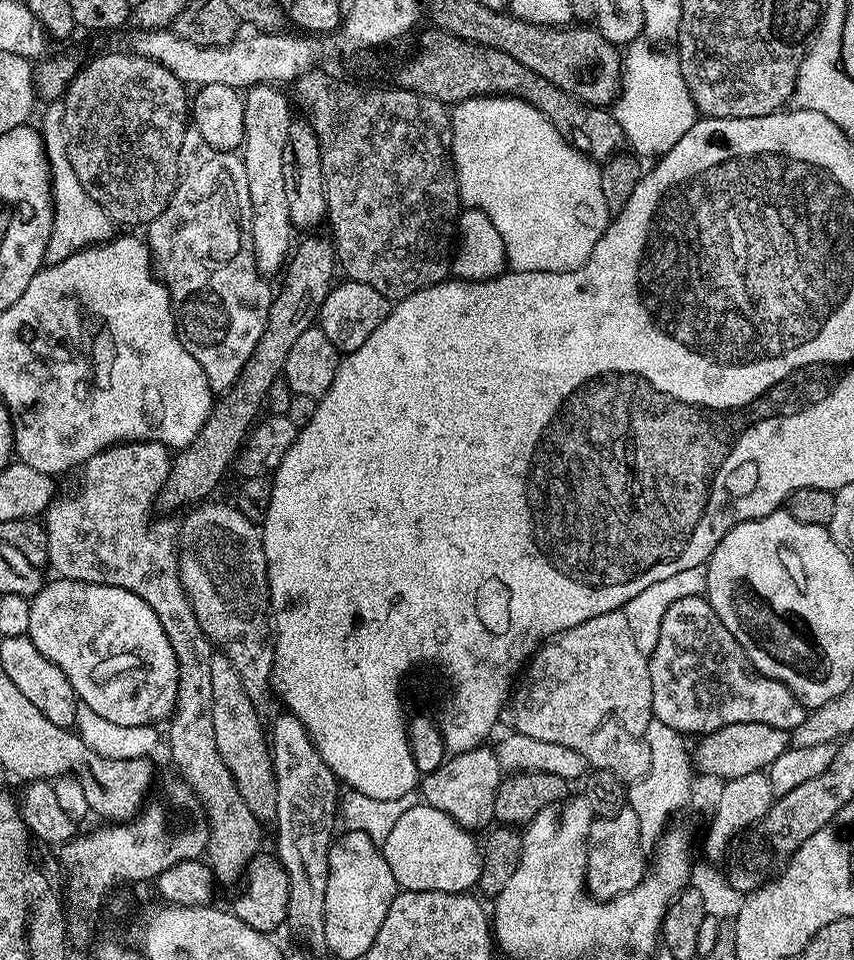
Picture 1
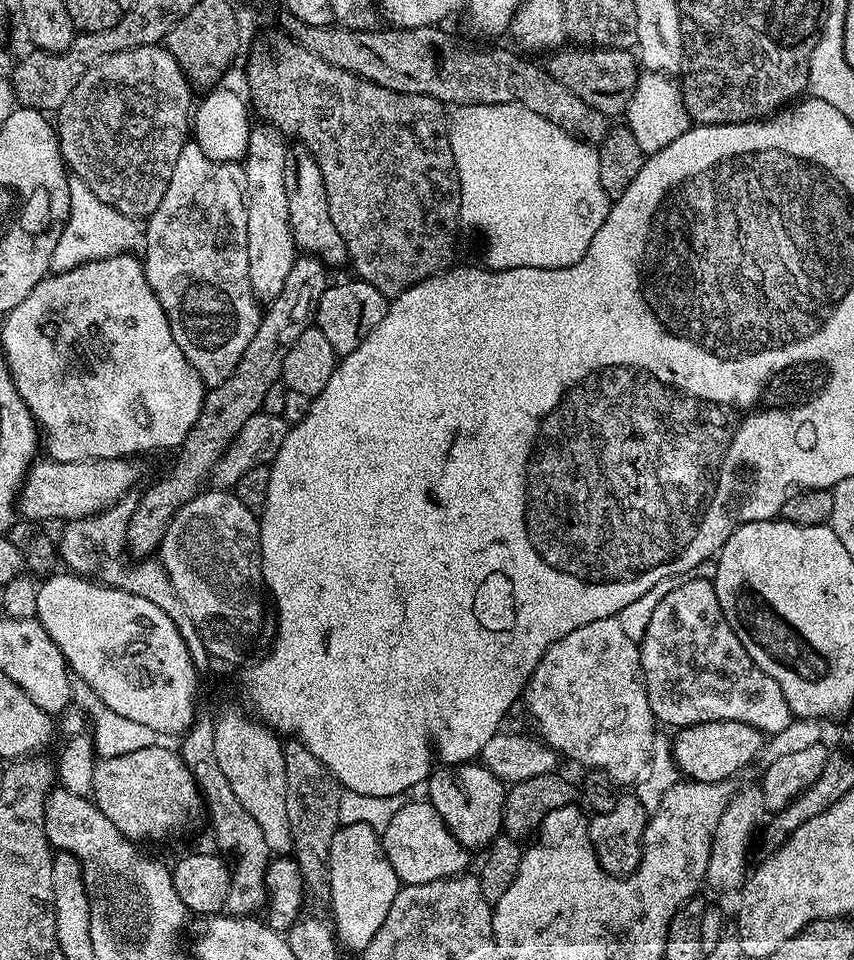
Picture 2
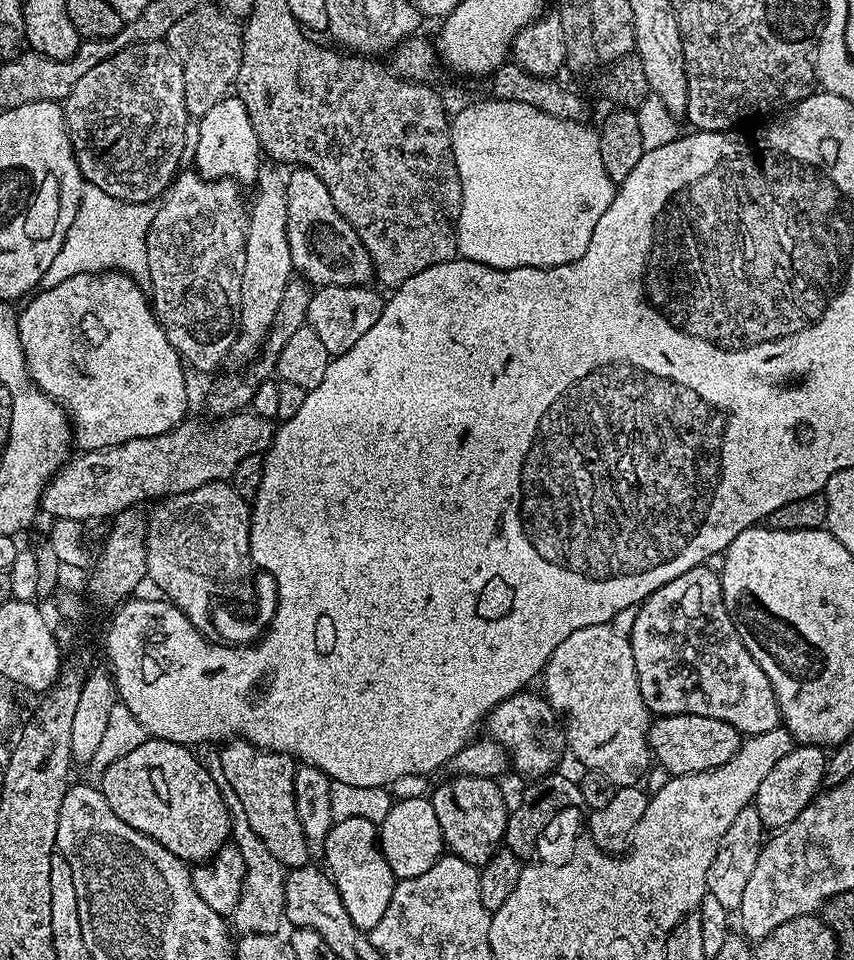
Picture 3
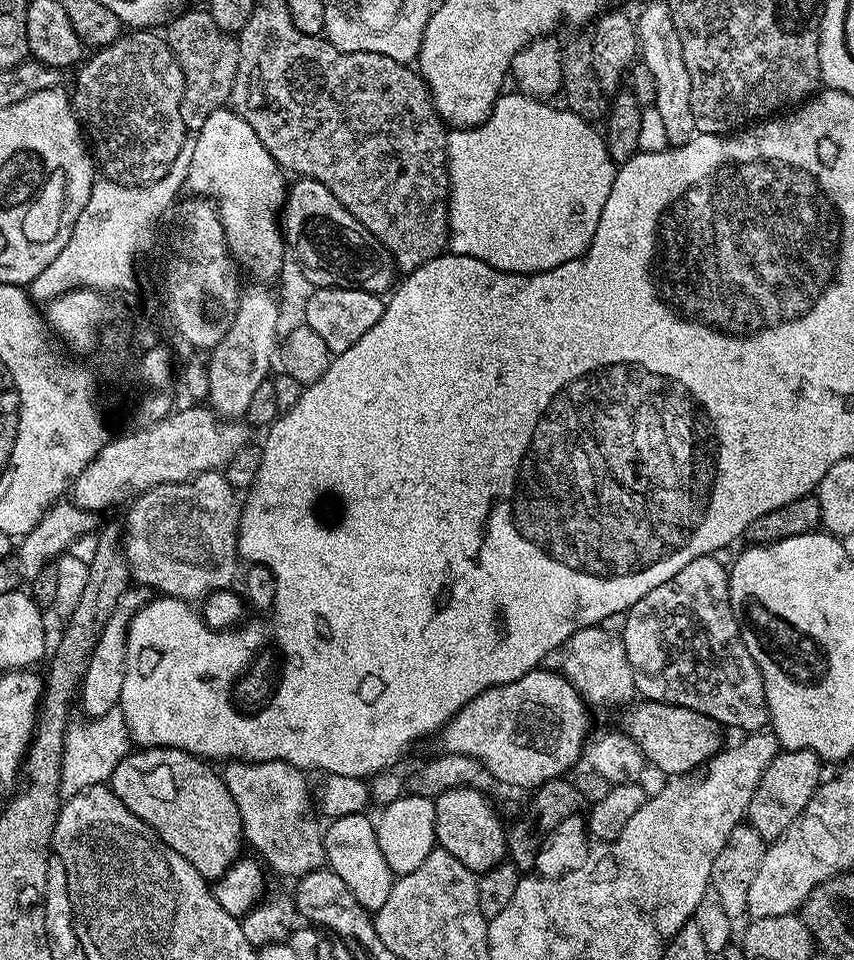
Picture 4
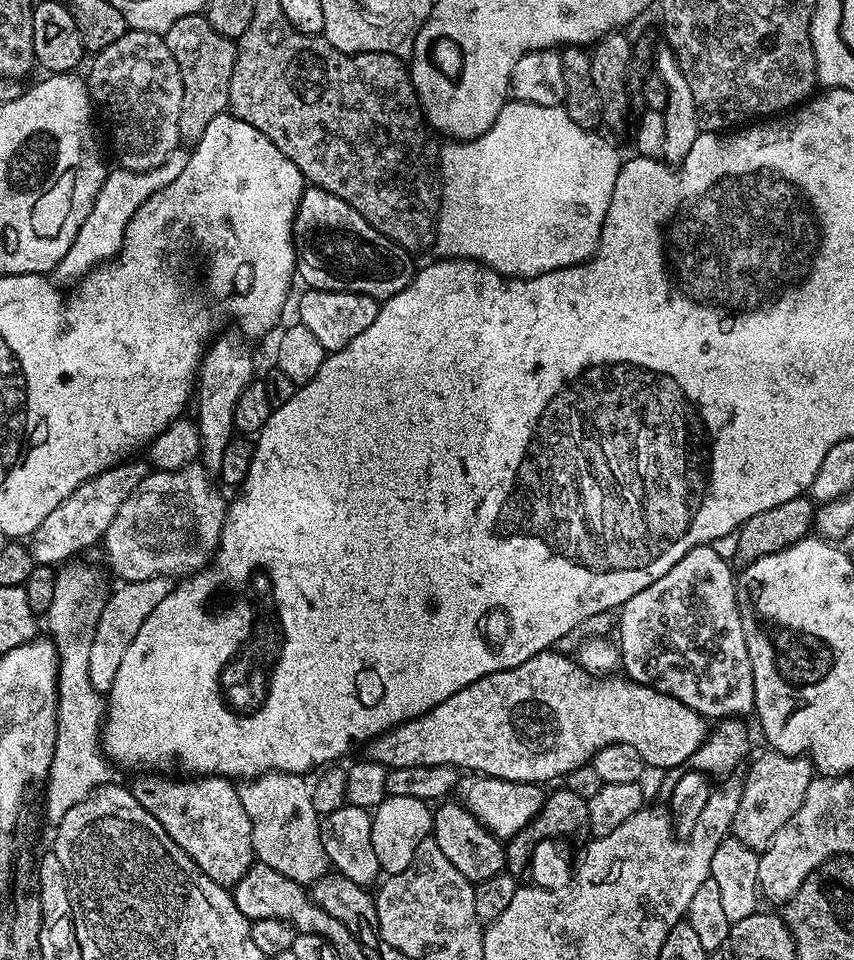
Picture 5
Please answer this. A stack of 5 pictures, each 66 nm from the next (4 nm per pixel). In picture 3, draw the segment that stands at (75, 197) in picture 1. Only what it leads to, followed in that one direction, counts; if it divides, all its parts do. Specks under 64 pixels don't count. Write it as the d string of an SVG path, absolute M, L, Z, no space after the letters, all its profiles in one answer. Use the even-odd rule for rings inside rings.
M85 183L78 214L74 214L74 222L62 242L62 250L58 250L54 262L50 262L50 270L42 274L39 287L53 288L78 274L113 271L132 277L139 288L150 289L148 231L155 213L156 208L151 203L128 204L112 198L96 185Z

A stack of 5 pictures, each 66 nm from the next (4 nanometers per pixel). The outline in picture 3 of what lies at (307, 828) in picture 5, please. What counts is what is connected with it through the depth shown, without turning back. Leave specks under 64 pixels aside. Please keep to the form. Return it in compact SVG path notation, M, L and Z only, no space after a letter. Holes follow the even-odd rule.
M233 738L220 752L220 772L227 791L238 798L244 817L250 822L254 834L262 838L266 850L278 858L285 869L301 868L309 863L310 849L302 823L295 809L295 774L297 761L285 752L269 752L248 740Z

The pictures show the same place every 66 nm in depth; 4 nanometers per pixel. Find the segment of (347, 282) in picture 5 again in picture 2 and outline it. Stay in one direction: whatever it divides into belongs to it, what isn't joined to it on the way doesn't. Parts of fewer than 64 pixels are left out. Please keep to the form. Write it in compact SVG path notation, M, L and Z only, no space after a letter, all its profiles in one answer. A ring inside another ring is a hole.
M296 142L291 145L285 158L286 199L289 203L289 222L293 241L301 253L315 256L325 266L340 264L349 259L348 248L342 242L342 234L330 222L330 210L326 202L326 186L322 182L322 170L314 162L304 145Z

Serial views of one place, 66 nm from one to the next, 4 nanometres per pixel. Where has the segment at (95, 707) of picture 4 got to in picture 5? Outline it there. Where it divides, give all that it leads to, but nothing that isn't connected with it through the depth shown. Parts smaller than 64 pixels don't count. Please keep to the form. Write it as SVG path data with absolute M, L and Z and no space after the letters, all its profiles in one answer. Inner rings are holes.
M169 576L125 581L118 585L120 587L109 596L107 601L101 603L100 614L92 631L89 657L89 684L97 693L106 694L112 688L122 659L126 656L130 643L137 637L142 623L158 603L173 591L175 585L175 581Z

